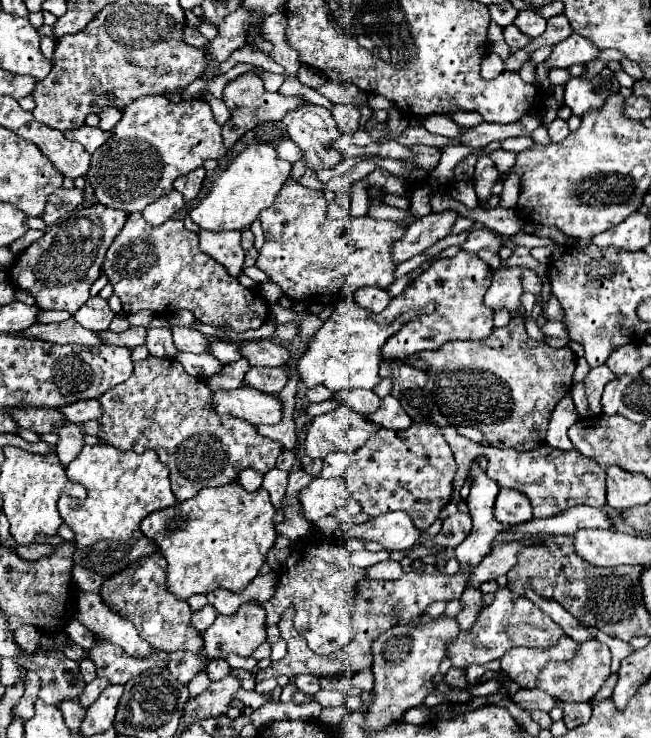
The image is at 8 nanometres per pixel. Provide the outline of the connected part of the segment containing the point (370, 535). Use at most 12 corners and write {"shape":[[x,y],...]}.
{"shape":[[404,512],[342,524],[346,538],[408,550],[422,540]]}

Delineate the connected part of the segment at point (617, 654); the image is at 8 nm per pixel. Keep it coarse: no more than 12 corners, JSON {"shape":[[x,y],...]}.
{"shape":[[585,626],[601,642],[612,650],[611,671],[616,672],[620,660],[634,650],[596,627]]}

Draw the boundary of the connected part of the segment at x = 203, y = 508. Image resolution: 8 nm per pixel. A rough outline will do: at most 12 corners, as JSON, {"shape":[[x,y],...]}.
{"shape":[[202,488],[140,524],[182,600],[242,592],[276,542],[264,488]]}

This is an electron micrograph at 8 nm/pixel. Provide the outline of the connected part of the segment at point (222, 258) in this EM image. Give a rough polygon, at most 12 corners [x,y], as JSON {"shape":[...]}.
{"shape":[[198,232],[202,252],[242,272],[240,232]]}

